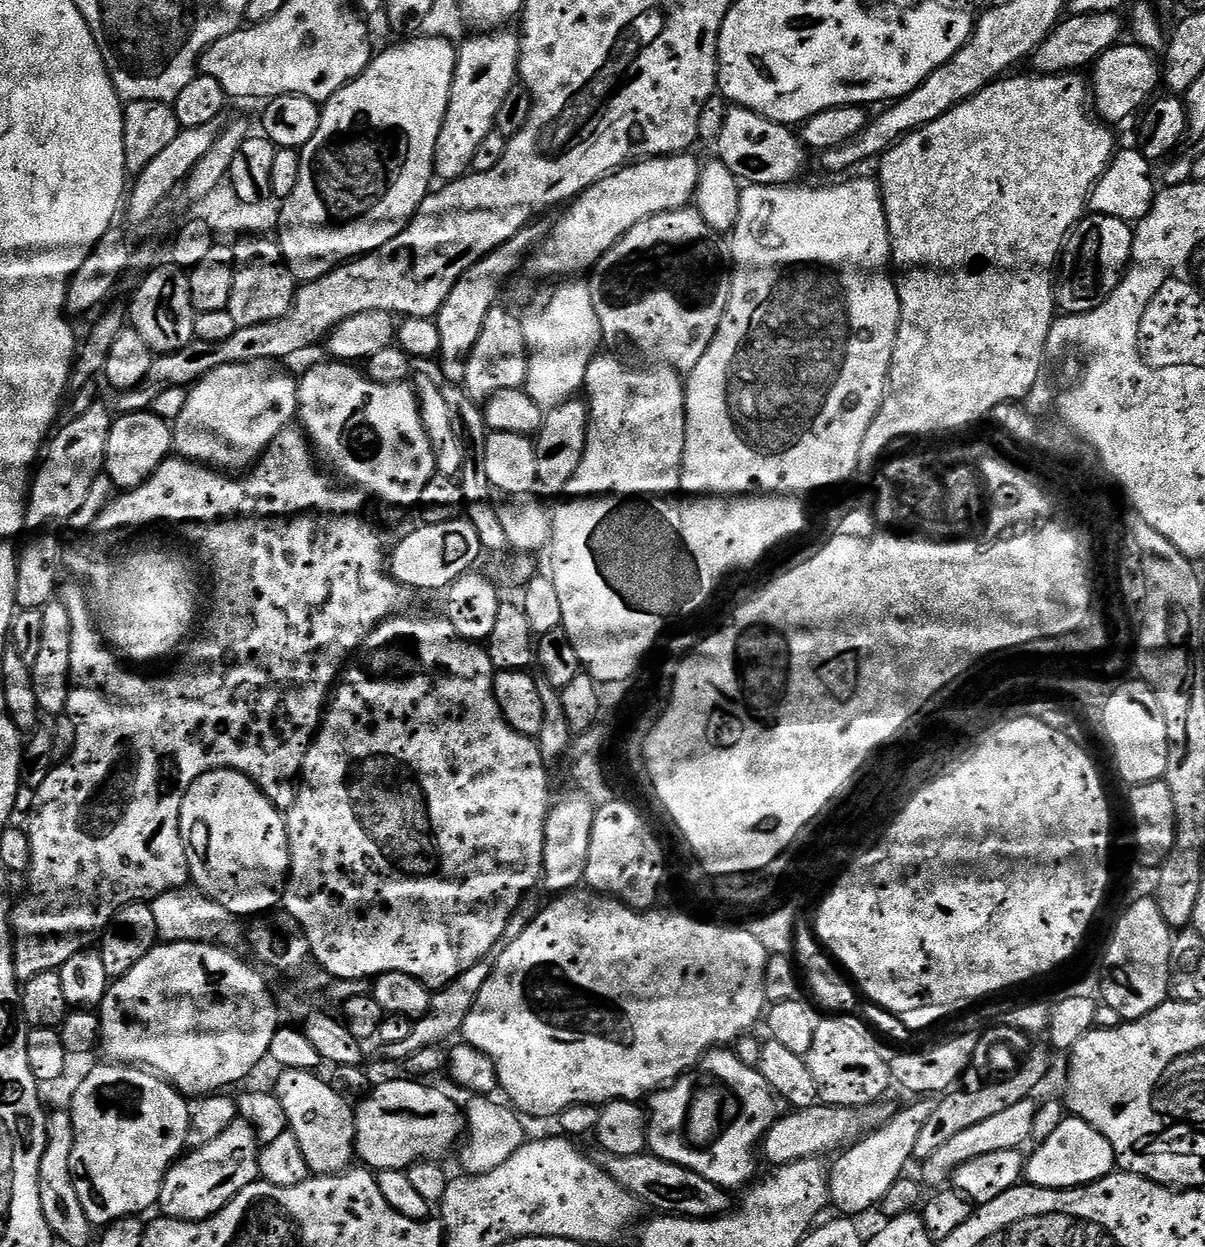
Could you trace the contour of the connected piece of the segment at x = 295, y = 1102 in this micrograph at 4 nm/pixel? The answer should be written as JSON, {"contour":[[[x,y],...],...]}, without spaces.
{"contour":[[[285,1071],[281,1076],[284,1077],[277,1082],[274,1092],[286,1121],[287,1131],[292,1133],[298,1146],[302,1146],[302,1154],[308,1163],[309,1173],[318,1176],[335,1176],[336,1173],[345,1171],[354,1160],[354,1112],[351,1107],[348,1109],[349,1101],[329,1081],[328,1085],[326,1081],[319,1080],[319,1075],[311,1072]]]}

